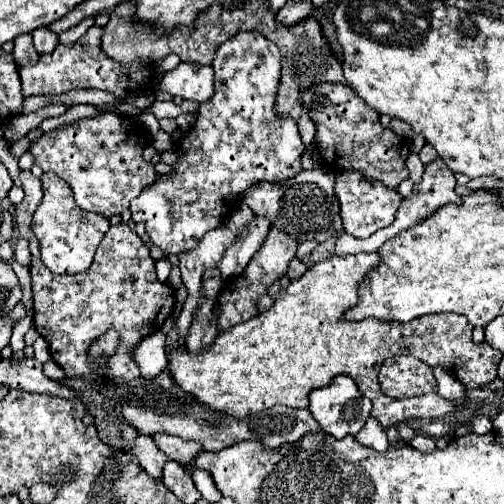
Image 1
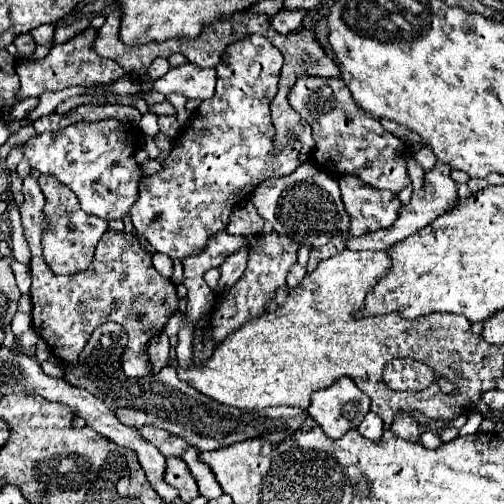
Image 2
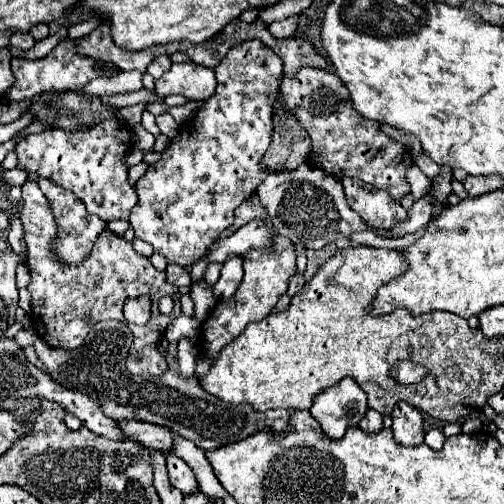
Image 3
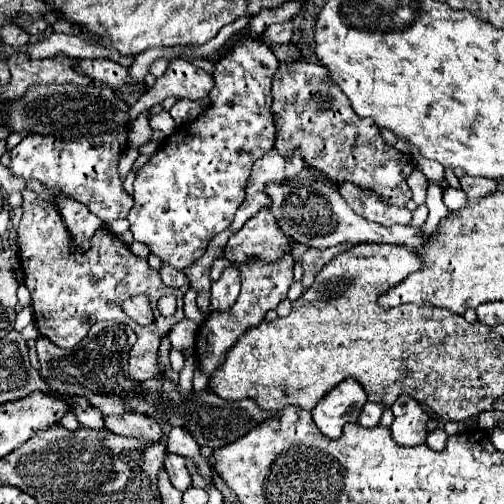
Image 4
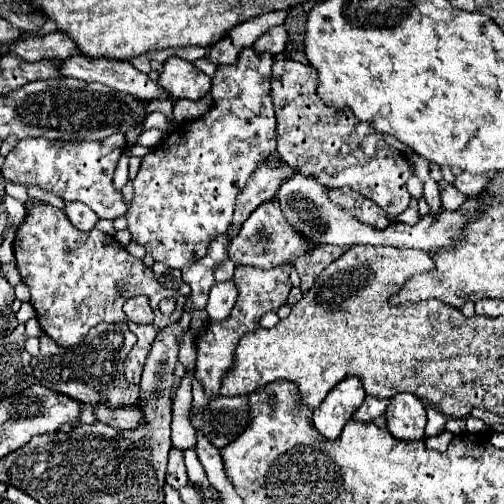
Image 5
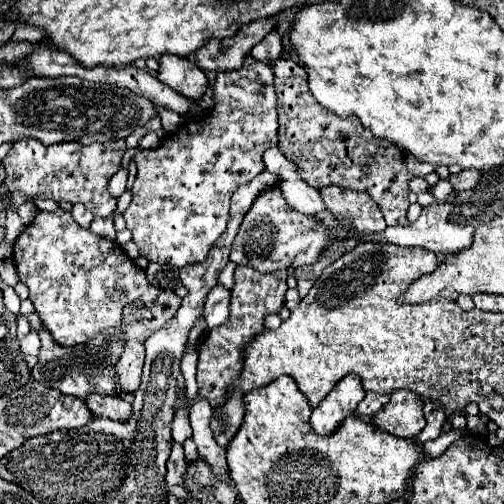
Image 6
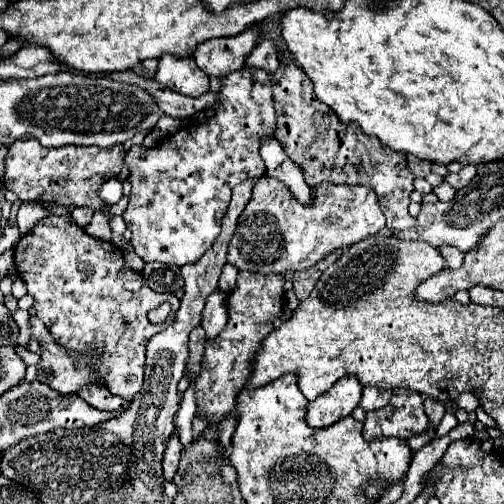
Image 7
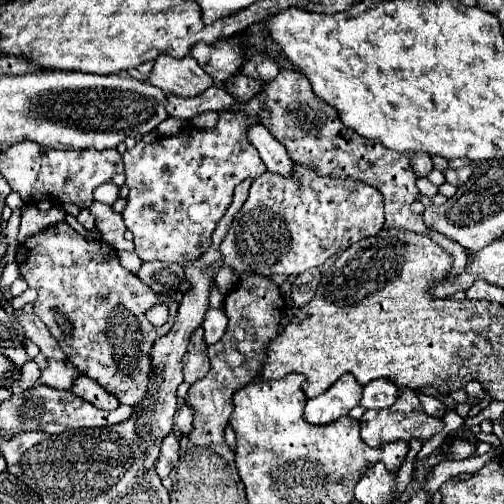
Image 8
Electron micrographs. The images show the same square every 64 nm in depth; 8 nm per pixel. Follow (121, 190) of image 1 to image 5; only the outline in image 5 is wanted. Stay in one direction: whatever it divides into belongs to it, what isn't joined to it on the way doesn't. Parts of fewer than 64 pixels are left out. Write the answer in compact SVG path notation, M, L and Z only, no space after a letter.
M110 136L102 142L62 142L44 138L24 138L6 156L2 166L4 178L20 182L24 186L40 186L46 192L60 196L62 200L78 200L90 206L98 218L114 220L128 212L122 192L112 186L116 164L126 150L124 136Z

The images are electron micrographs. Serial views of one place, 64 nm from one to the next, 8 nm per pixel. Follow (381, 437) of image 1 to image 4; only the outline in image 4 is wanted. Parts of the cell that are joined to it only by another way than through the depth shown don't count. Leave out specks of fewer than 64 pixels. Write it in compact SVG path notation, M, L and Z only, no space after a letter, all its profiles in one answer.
M368 402L368 404L364 406L364 412L362 412L358 424L364 426L364 428L374 428L374 426L380 424L382 412L384 412L384 406L382 406L382 404L372 404L372 402Z

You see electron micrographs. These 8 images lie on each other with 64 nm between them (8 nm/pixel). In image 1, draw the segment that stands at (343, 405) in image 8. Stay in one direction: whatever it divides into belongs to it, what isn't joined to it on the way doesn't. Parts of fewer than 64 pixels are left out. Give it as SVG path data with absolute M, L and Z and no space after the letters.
M344 374L336 376L328 386L312 390L308 398L310 398L308 410L312 412L312 416L316 418L320 428L334 438L344 438L348 434L354 436L356 432L360 432L360 428L364 428L364 424L370 416L370 408L372 408L370 400L366 396L362 396L358 392L356 384L350 380L350 376L344 376Z

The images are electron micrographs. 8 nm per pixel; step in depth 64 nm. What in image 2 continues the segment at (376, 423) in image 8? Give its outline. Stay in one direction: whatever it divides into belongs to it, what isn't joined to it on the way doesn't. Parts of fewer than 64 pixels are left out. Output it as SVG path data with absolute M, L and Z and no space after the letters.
M402 412L400 416L396 416L396 422L392 424L392 432L408 442L418 442L420 438L420 428L416 418L410 412Z

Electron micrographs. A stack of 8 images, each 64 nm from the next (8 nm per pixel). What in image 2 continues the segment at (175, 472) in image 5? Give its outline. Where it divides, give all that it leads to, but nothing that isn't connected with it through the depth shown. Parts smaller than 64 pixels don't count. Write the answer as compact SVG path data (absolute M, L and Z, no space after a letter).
M166 458L164 480L168 484L172 484L172 488L178 490L182 502L190 502L198 496L198 486L196 486L196 482L194 482L194 478L182 458Z

